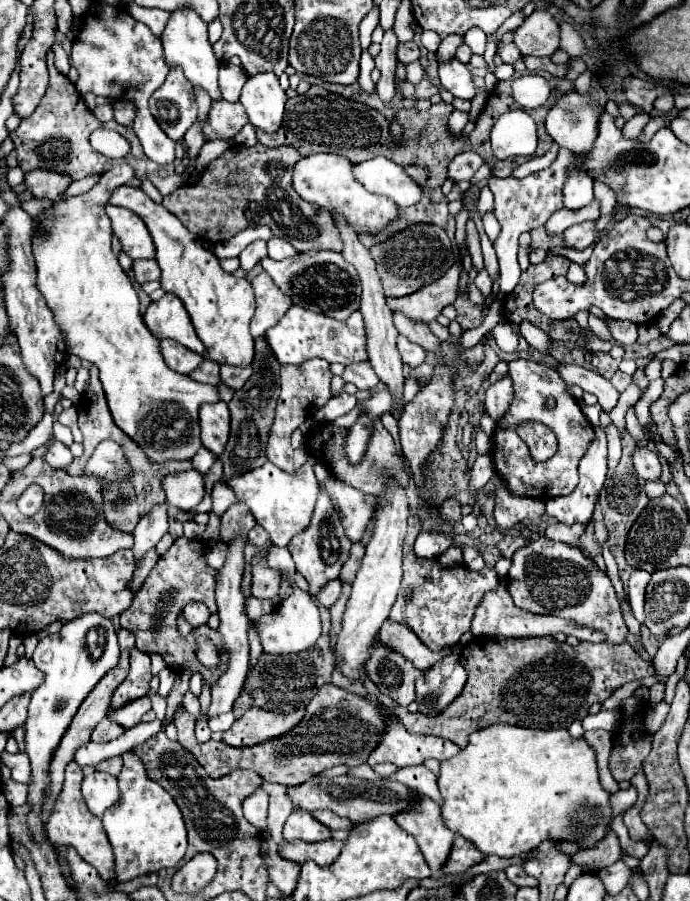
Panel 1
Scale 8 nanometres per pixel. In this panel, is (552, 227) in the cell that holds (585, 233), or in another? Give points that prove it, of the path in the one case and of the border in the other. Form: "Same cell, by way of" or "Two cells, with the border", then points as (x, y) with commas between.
Two cells, with the border (563, 234), (569, 227), (572, 227), (573, 225), (578, 225), (579, 223), (584, 223), (585, 221), (592, 220), (595, 222)

